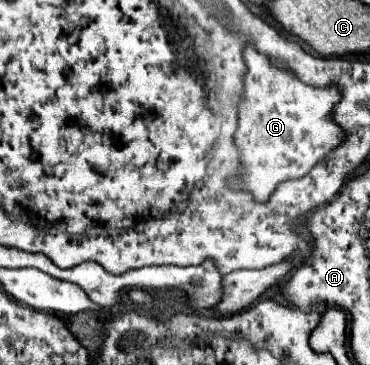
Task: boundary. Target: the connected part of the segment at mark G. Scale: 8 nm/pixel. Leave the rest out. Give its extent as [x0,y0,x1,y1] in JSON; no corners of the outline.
[229,44,345,202]

